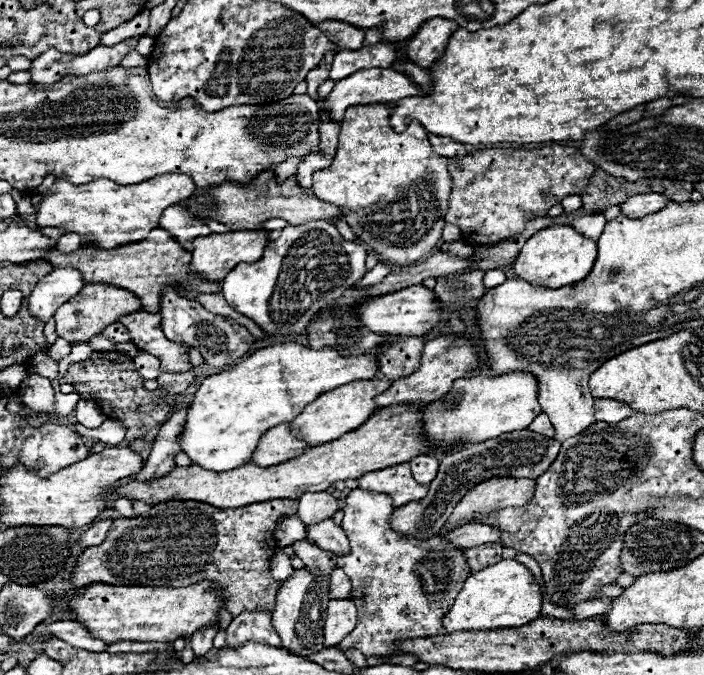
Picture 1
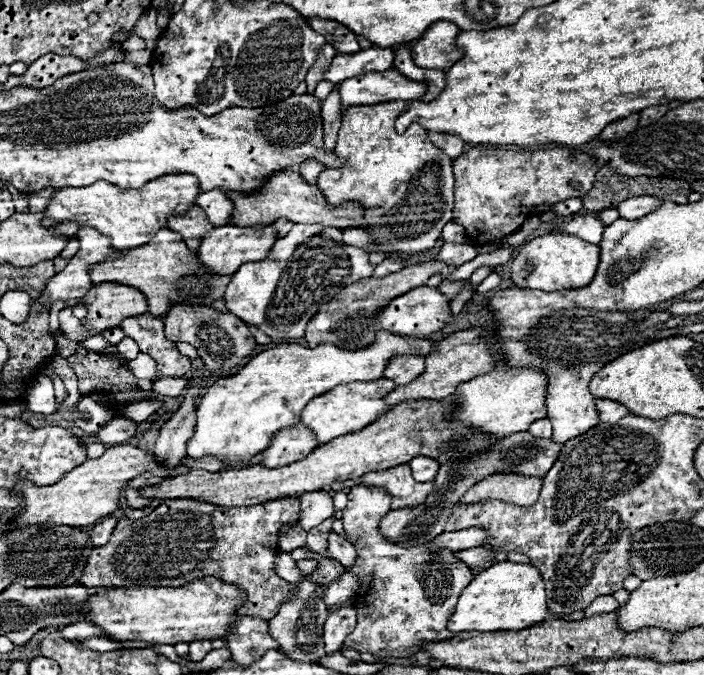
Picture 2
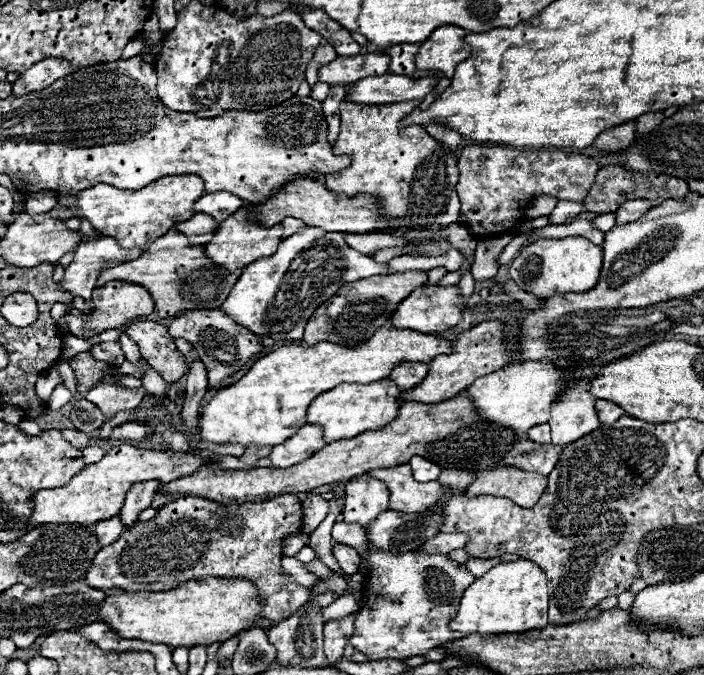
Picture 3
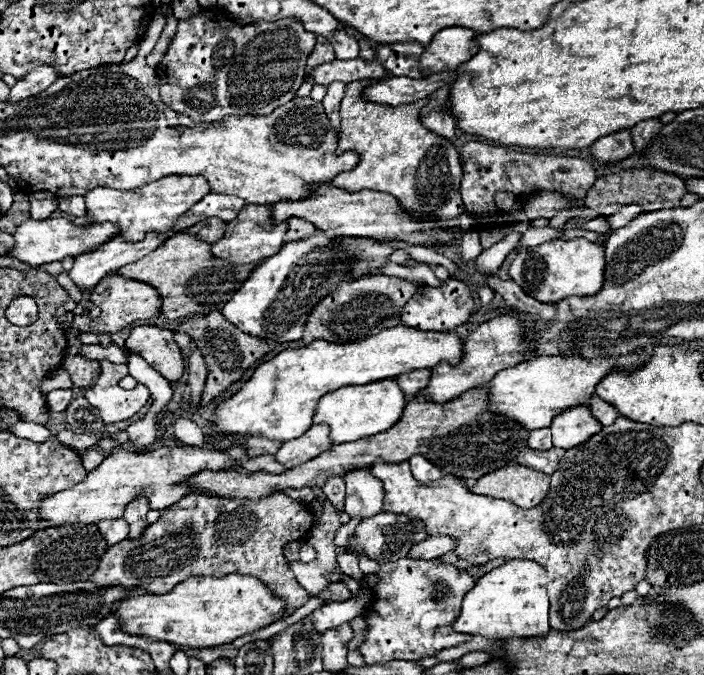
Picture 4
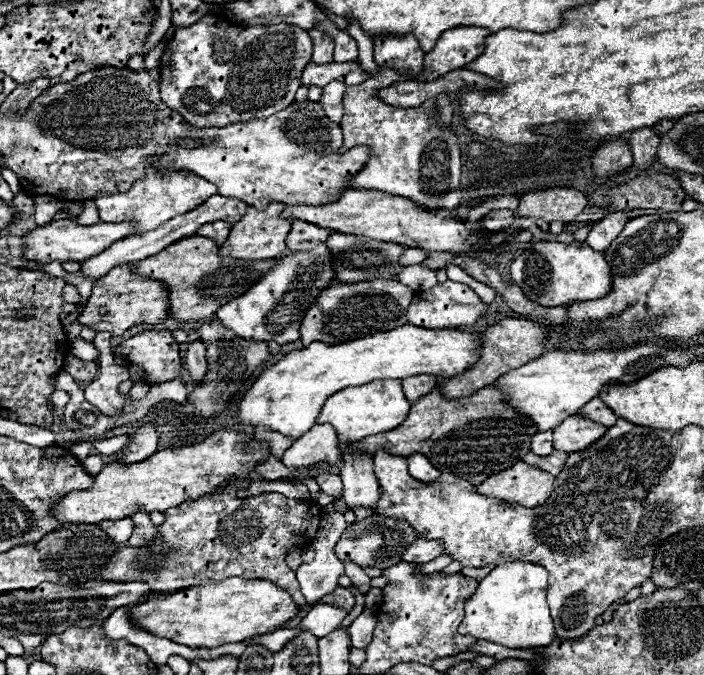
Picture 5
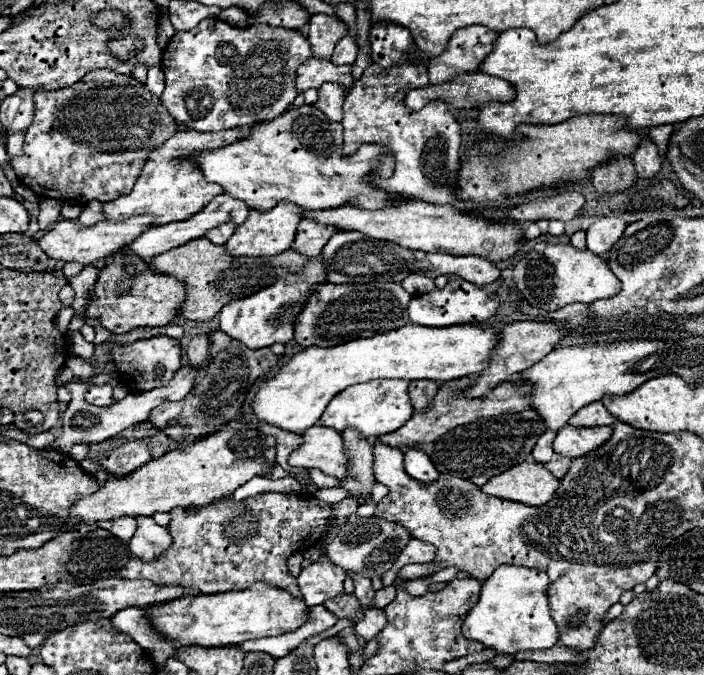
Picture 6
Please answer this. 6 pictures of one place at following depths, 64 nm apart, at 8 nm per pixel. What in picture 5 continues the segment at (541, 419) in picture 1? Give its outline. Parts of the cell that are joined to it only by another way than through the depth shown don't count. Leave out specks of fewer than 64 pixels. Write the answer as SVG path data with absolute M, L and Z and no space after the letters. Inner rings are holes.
M538 432L536 436L532 436L532 452L536 452L538 456L548 456L552 452L552 432Z

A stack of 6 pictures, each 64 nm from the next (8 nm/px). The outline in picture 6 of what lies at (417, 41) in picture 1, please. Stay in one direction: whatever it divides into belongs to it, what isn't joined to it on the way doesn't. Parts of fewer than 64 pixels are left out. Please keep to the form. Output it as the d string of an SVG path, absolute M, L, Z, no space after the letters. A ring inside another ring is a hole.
M468 26L456 30L450 36L444 52L430 58L426 66L430 84L448 82L460 72L476 72L484 56L492 52L492 42L496 36L498 34L486 26Z

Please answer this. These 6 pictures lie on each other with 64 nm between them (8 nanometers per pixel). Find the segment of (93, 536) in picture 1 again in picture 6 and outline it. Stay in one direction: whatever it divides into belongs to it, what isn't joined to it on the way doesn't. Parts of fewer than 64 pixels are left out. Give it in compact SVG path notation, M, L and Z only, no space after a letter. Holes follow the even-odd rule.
M122 516L122 518L116 518L116 520L102 520L100 528L104 528L104 530L112 532L116 538L128 542L136 532L136 518Z

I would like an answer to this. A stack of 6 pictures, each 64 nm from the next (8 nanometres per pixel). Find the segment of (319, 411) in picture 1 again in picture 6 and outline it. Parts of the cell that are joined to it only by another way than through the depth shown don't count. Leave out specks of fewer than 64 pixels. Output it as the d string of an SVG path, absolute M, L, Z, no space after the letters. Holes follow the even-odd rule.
M372 380L366 384L356 384L340 392L336 398L330 400L324 414L320 416L320 426L330 426L338 432L346 428L358 430L362 436L382 436L394 432L396 428L404 426L406 420L412 418L412 404L408 398L408 380Z

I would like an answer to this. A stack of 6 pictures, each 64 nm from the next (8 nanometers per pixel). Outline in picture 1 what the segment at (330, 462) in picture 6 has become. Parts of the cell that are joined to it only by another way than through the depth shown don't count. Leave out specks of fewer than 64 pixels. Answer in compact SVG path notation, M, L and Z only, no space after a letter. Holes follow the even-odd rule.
M280 424L272 430L268 430L256 450L250 456L250 462L258 464L258 466L270 466L270 464L280 464L286 462L294 456L300 456L304 450L308 448L308 444L304 440L298 440L296 436L290 434L288 424Z

